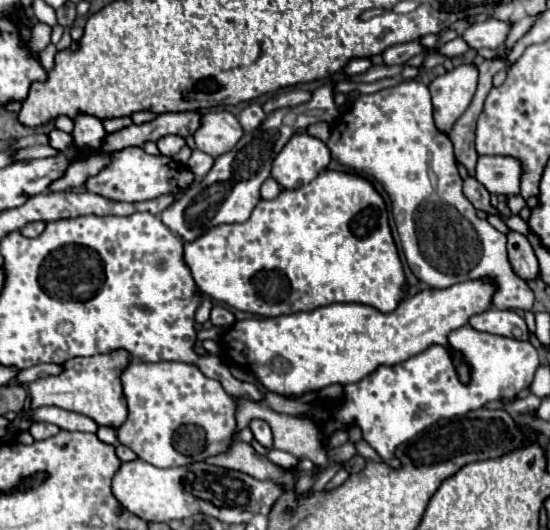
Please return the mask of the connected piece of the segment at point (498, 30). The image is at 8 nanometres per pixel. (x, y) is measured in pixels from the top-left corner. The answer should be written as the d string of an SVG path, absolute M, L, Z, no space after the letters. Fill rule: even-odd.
M484 20L484 22L474 22L468 26L462 34L462 40L478 50L478 48L498 48L504 44L506 36L510 32L510 22L502 20Z

